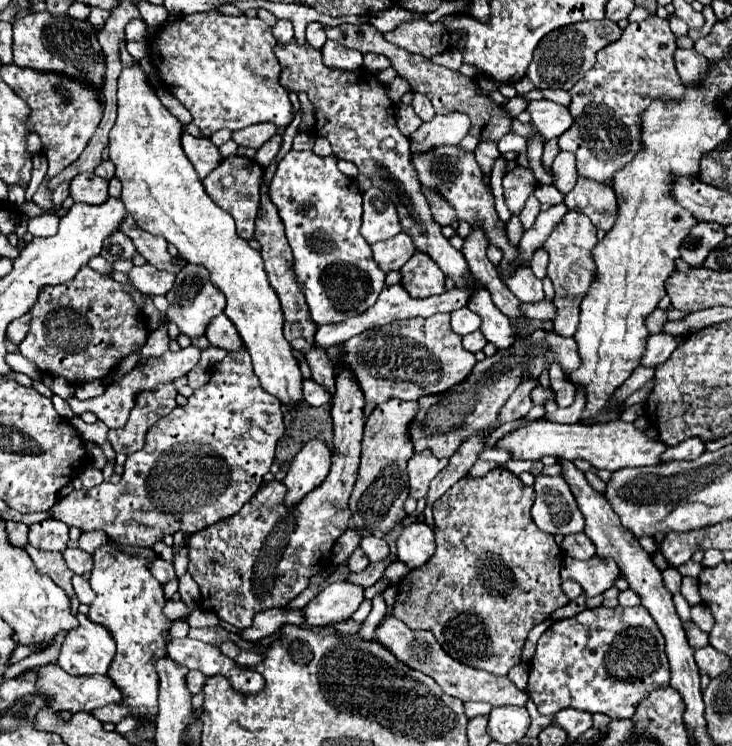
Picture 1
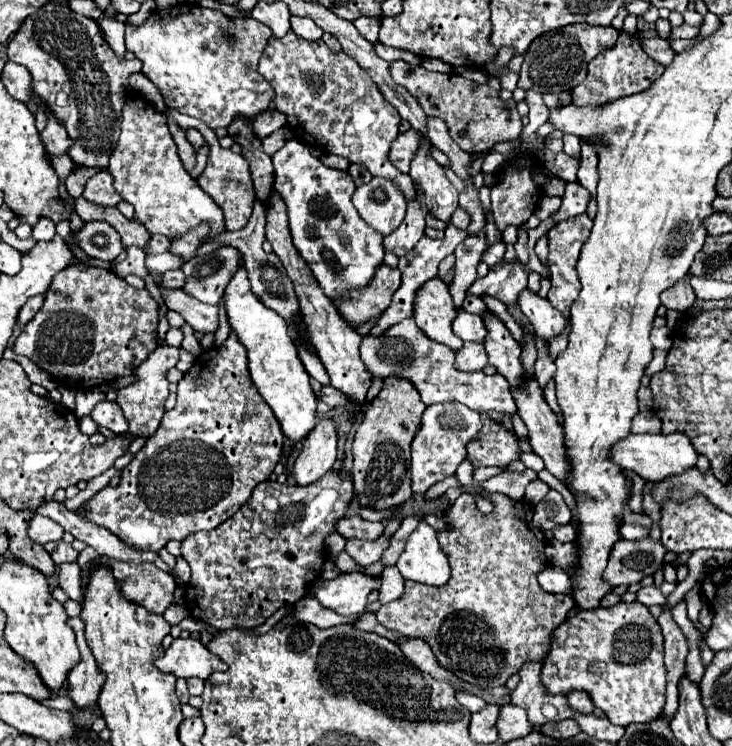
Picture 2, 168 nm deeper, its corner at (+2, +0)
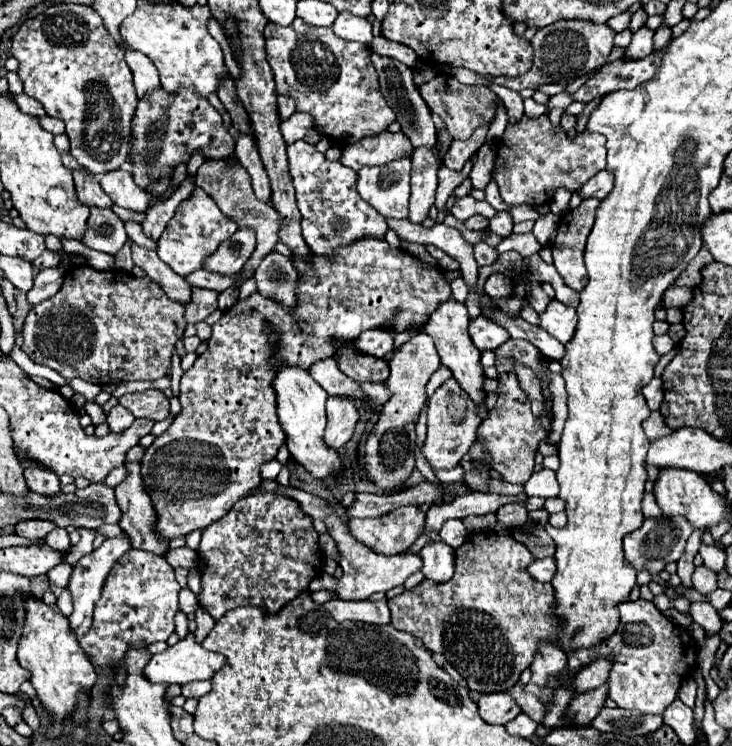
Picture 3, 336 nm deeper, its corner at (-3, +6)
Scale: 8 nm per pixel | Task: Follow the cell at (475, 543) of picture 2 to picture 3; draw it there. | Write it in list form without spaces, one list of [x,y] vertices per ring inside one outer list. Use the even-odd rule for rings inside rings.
[[[470,534],[470,538],[456,548],[456,572],[448,582],[436,584],[424,578],[416,588],[404,590],[388,600],[388,608],[392,612],[390,624],[396,630],[404,630],[420,638],[430,652],[446,656],[448,662],[462,674],[470,690],[482,694],[506,692],[518,682],[520,672],[532,664],[538,644],[556,644],[564,626],[564,622],[556,616],[556,590],[552,590],[552,584],[532,580],[526,570],[532,560],[536,558],[528,546],[510,534]]]

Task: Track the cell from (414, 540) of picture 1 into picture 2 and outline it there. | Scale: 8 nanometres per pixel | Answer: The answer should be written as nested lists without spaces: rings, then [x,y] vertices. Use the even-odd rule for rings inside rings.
[[[421,524],[407,540],[397,568],[405,580],[443,586],[449,580],[449,562],[443,554],[437,532],[429,524]]]

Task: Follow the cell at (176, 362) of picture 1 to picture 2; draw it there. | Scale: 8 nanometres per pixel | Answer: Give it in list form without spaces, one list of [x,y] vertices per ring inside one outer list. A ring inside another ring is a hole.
[[[99,402],[91,414],[89,414],[97,426],[103,426],[115,434],[123,434],[129,426],[127,426],[127,420],[121,412],[121,408],[115,404],[115,402]]]

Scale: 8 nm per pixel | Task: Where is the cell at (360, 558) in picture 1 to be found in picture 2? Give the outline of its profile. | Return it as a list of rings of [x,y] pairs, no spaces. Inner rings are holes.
[[[381,534],[375,540],[359,540],[359,538],[351,538],[347,540],[345,552],[359,564],[359,566],[369,566],[381,560],[383,552],[389,548],[391,536]]]

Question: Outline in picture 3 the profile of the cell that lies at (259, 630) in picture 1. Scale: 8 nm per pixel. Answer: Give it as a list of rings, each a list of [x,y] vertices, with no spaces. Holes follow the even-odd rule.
[[[386,598],[372,602],[372,600],[360,600],[360,602],[344,602],[344,600],[328,600],[324,608],[332,614],[336,622],[354,620],[354,622],[368,622],[368,624],[388,624],[390,622],[390,610],[386,606]]]

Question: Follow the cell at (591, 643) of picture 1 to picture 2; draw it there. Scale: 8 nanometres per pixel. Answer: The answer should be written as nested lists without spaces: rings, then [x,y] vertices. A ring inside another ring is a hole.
[[[619,602],[611,608],[595,608],[571,612],[555,630],[551,652],[543,660],[541,680],[551,694],[567,694],[573,690],[589,692],[593,704],[605,712],[611,724],[629,726],[629,724],[649,724],[653,722],[665,706],[665,662],[663,662],[663,636],[659,632],[657,620],[651,616],[647,606],[633,602]]]

